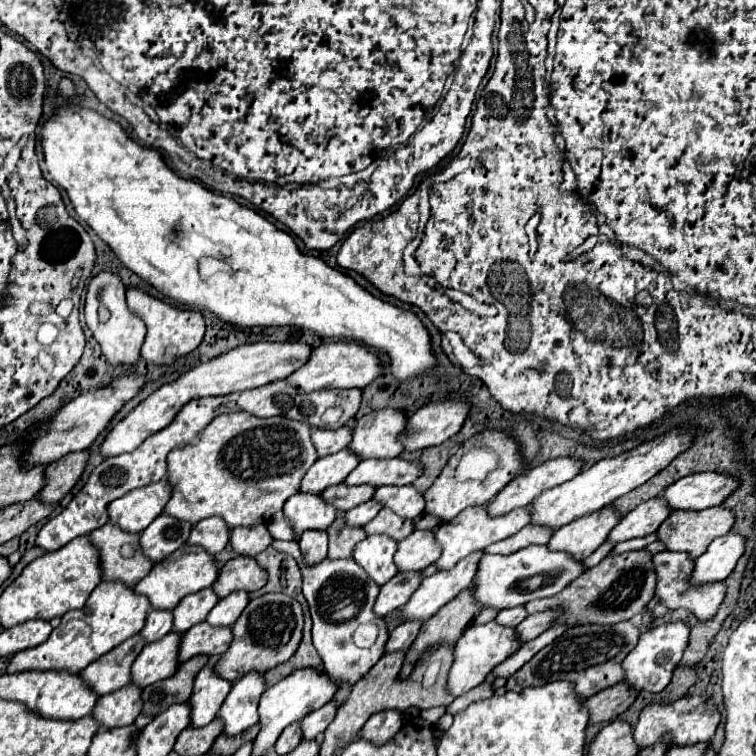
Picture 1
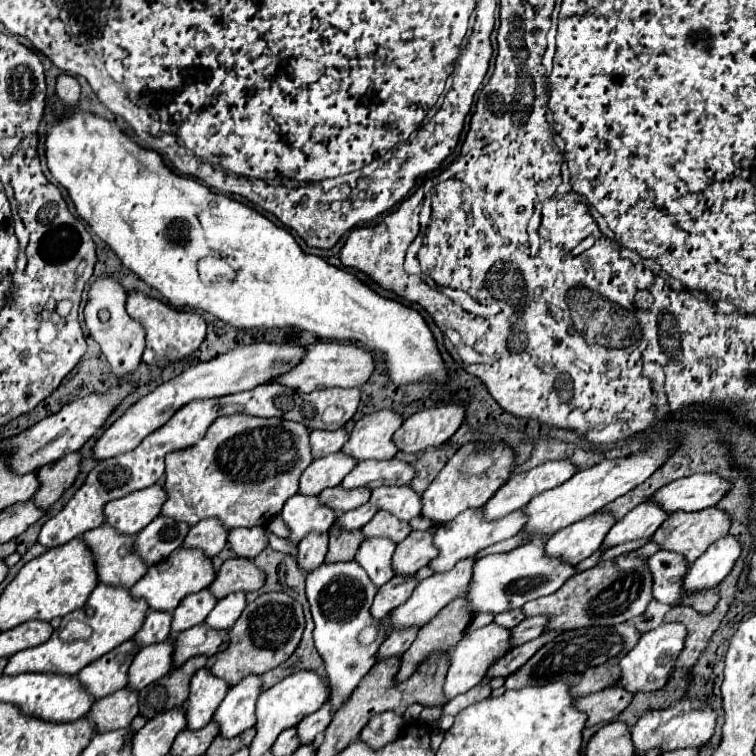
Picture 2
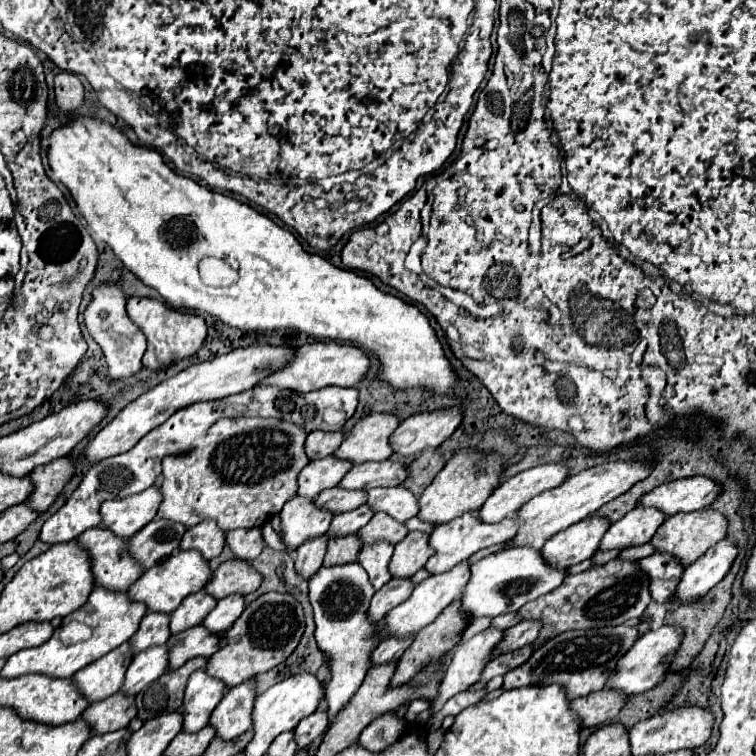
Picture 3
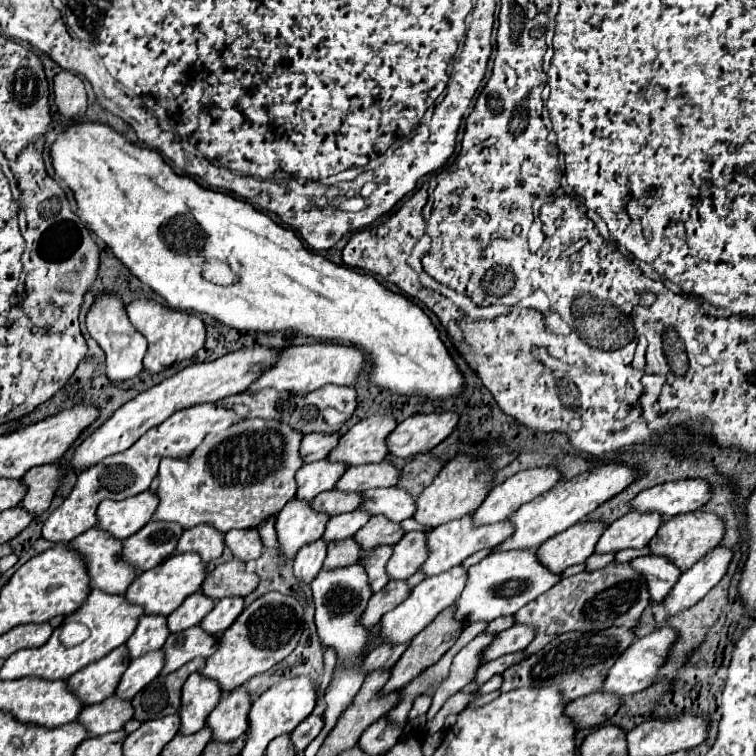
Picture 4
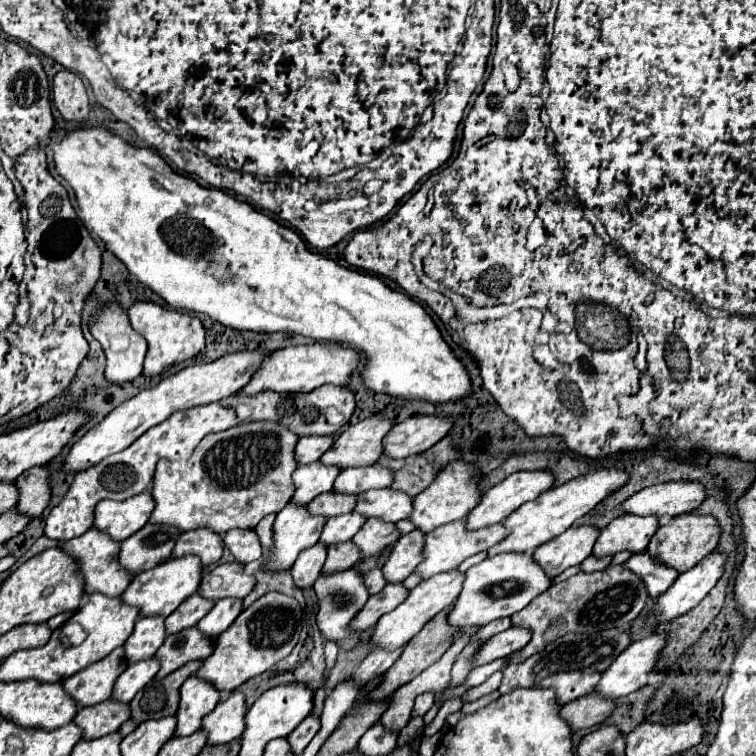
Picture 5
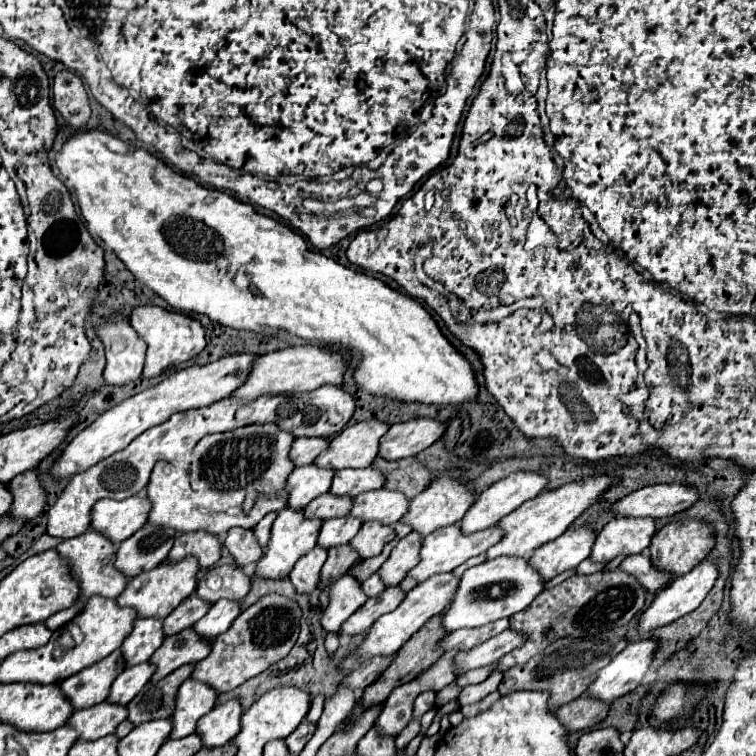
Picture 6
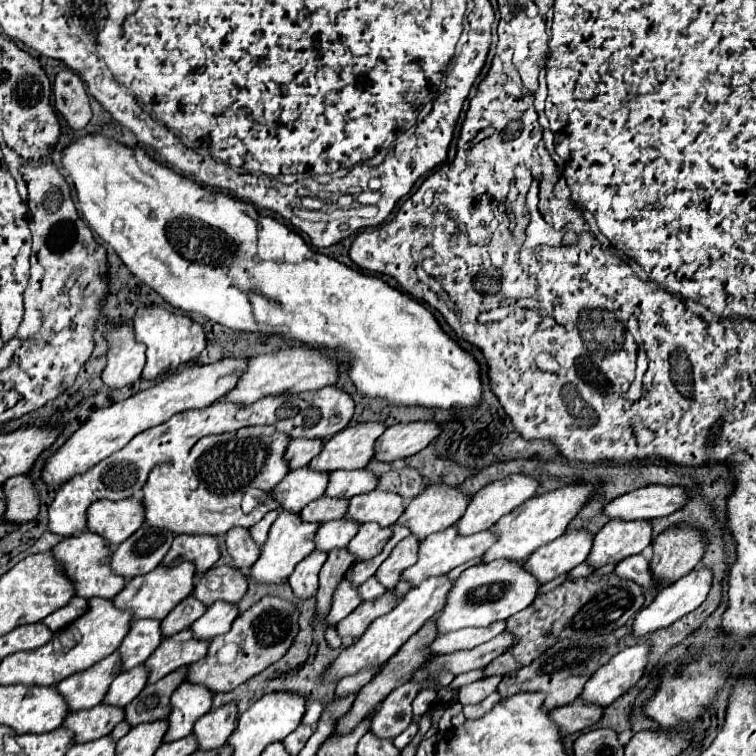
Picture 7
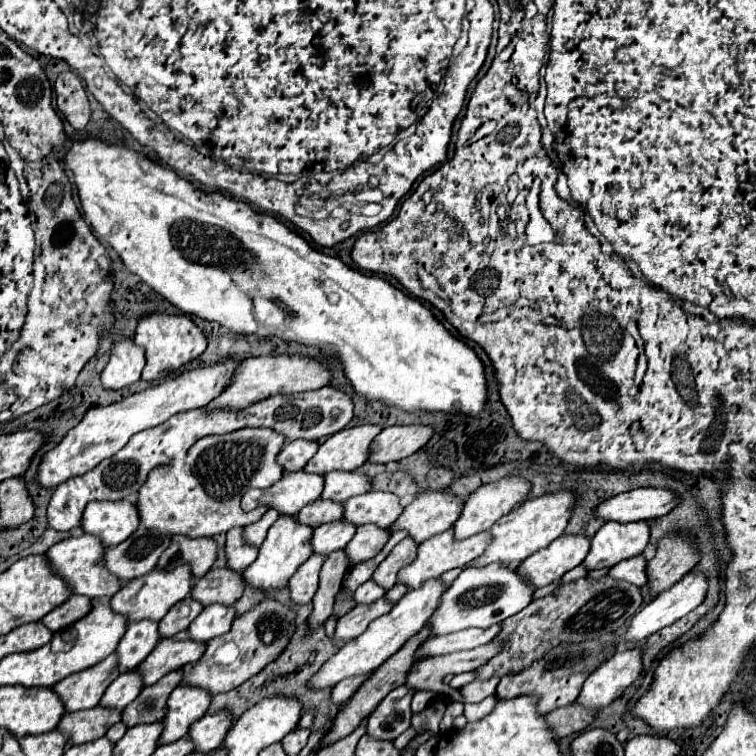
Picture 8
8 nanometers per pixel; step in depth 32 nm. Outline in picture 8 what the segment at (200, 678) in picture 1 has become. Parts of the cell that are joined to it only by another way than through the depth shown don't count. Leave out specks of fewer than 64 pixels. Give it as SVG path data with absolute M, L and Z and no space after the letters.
M178 686L168 698L168 714L164 716L164 732L160 744L170 744L188 734L190 726L200 720L210 706L210 694L198 686Z

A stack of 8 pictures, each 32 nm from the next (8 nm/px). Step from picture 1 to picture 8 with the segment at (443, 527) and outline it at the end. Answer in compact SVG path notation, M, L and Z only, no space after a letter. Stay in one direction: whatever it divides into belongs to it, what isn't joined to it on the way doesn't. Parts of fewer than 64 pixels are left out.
M448 528L444 530L442 534L436 534L434 538L428 538L426 542L422 542L418 546L418 556L416 560L410 564L410 566L404 566L398 574L398 580L410 588L418 588L422 582L430 580L430 578L438 578L442 576L444 572L456 568L456 566L464 566L468 564L470 560L478 558L484 550L486 550L486 544L490 544L490 534L488 532L480 532L476 536L470 536L470 538L464 538L464 540L456 540L454 538L454 530Z

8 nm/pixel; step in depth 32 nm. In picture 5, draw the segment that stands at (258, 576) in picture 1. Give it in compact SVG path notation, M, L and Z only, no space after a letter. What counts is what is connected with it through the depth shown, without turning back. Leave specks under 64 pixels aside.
M230 562L218 564L212 572L204 574L198 594L210 600L220 598L244 598L252 592L256 578L244 572L244 564Z

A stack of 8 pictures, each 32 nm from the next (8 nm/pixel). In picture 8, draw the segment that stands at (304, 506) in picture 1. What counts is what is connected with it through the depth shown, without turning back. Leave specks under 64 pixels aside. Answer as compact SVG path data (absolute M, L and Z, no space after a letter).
M280 516L268 530L268 536L266 536L264 544L260 546L260 554L258 554L256 562L244 570L242 576L244 576L246 584L250 584L254 588L284 588L284 586L288 586L290 576L312 554L312 546L310 546L312 532L314 532L314 528L302 526L296 516Z

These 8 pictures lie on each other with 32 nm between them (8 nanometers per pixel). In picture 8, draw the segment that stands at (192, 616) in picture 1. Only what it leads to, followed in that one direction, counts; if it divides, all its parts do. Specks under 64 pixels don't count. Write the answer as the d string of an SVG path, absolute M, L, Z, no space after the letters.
M184 598L180 600L176 606L170 608L170 612L160 620L160 636L162 638L168 638L168 636L174 636L182 630L186 630L192 620L202 612L202 604L196 602L194 598Z

